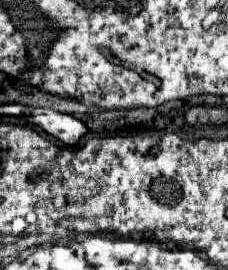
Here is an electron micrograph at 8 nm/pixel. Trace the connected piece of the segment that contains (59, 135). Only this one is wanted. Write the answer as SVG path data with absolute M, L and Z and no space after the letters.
M31 108L29 112L31 112L31 124L55 136L63 144L75 146L81 140L81 136L87 132L87 126L69 114L51 108Z

